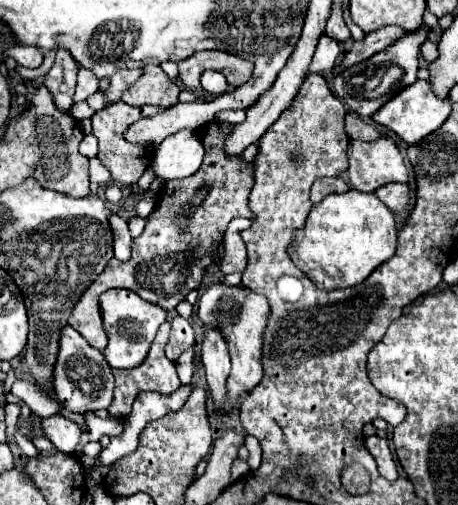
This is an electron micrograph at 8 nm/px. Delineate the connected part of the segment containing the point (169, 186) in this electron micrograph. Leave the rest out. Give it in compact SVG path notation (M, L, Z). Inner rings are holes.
M210 122L206 124L198 136L206 148L204 162L196 174L184 180L168 180L162 192L158 194L158 206L152 212L148 226L144 232L134 238L132 242L132 258L128 262L120 262L112 258L106 264L106 270L88 286L88 290L82 294L78 304L74 306L68 324L76 328L84 340L98 350L106 348L106 334L102 328L102 318L100 318L100 306L98 306L98 296L106 292L108 288L128 288L134 290L140 298L158 304L164 310L174 310L178 302L186 298L186 294L196 288L204 276L204 272L216 262L218 258L218 246L222 244L222 234L228 228L230 220L234 218L254 218L254 212L248 208L248 196L254 186L254 174L252 174L252 164L244 164L240 158L226 158L222 152L224 138L230 134L230 124L220 124L220 122ZM212 182L212 190L208 194L208 200L204 200L204 206L192 210L192 220L186 232L180 232L176 226L176 210L188 210L188 198L196 194L196 190L204 184ZM152 264L170 264L170 268L164 268L158 272L158 276L152 276Z

